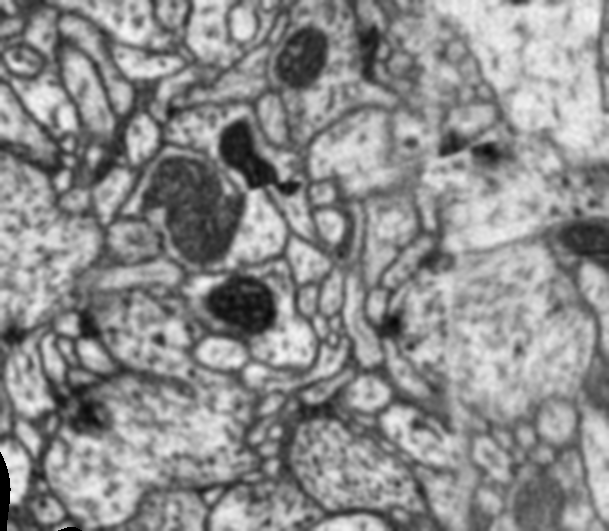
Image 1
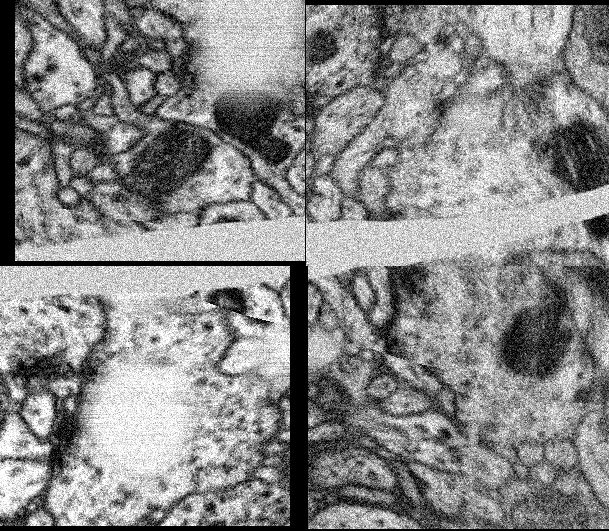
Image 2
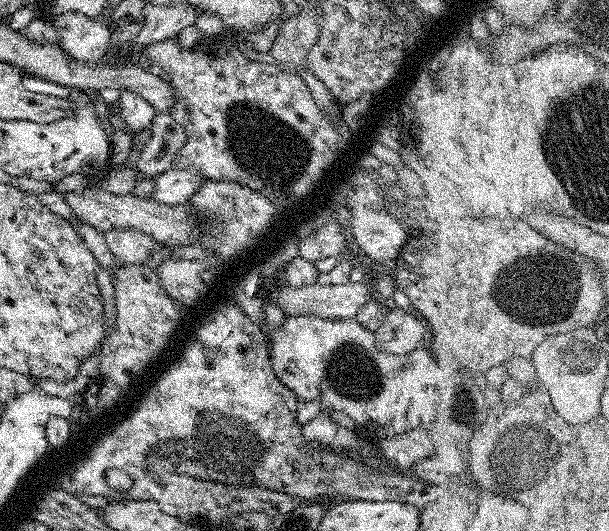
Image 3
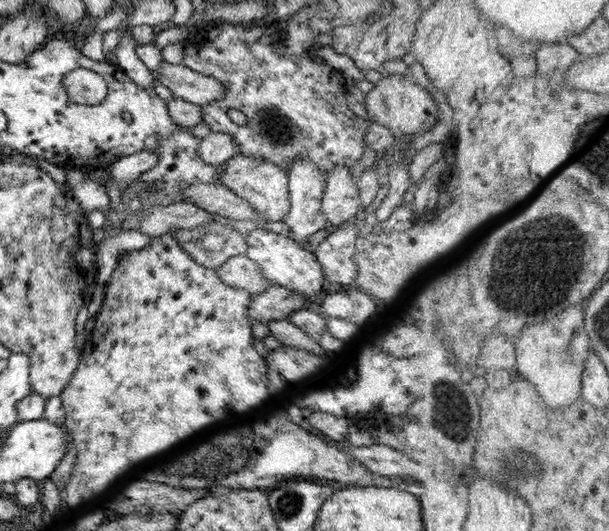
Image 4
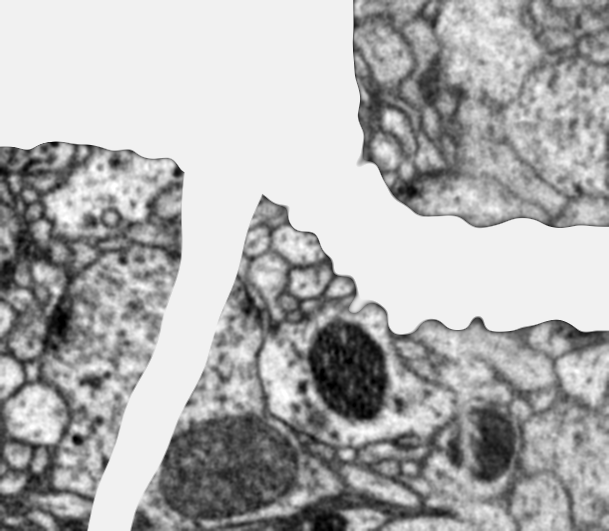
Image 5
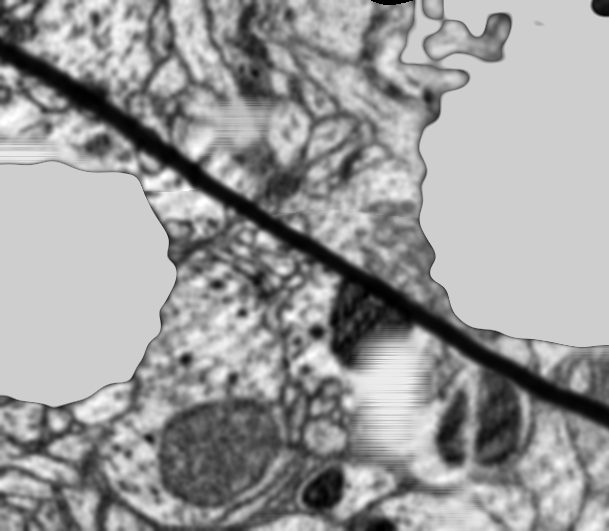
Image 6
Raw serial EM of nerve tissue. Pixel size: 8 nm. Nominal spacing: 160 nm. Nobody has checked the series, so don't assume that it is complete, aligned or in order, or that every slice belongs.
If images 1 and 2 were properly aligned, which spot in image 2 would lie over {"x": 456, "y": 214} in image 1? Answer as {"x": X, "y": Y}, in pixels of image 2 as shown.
{"x": 398, "y": 194}

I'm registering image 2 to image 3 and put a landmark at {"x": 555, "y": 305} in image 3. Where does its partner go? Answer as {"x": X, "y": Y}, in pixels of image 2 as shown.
{"x": 561, "y": 359}

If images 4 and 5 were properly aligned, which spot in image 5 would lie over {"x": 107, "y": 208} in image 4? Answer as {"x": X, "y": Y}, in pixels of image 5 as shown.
{"x": 61, "y": 205}

